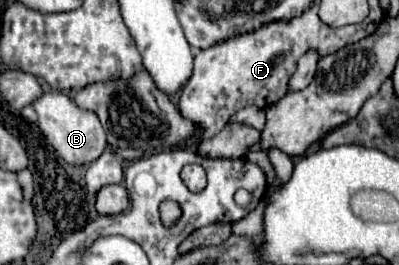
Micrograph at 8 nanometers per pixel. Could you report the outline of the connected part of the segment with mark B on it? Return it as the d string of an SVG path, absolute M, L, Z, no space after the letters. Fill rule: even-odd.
M60 91L44 93L34 101L34 109L38 113L38 127L48 139L48 143L56 149L56 153L70 165L88 165L96 161L106 149L106 133L100 125L100 119L92 111L80 109L68 95Z

